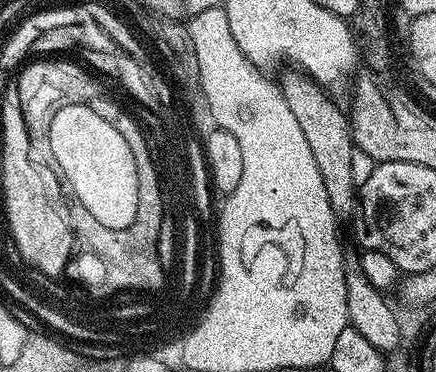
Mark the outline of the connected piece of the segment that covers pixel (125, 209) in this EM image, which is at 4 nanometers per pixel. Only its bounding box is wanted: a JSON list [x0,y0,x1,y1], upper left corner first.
[51,104,139,230]

